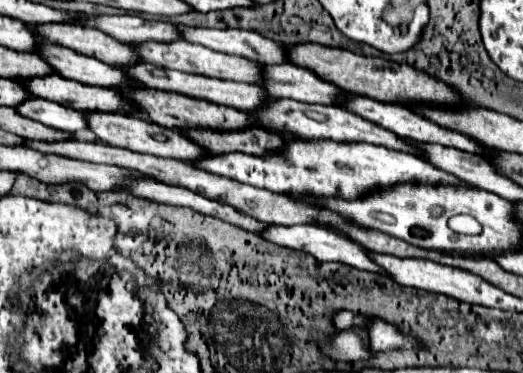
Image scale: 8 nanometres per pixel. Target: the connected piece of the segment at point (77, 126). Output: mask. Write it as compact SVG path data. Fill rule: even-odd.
M28 98L16 106L16 112L30 118L30 120L42 122L50 128L56 128L56 130L64 130L64 132L84 130L84 118L80 116L78 110L60 106L50 100Z

